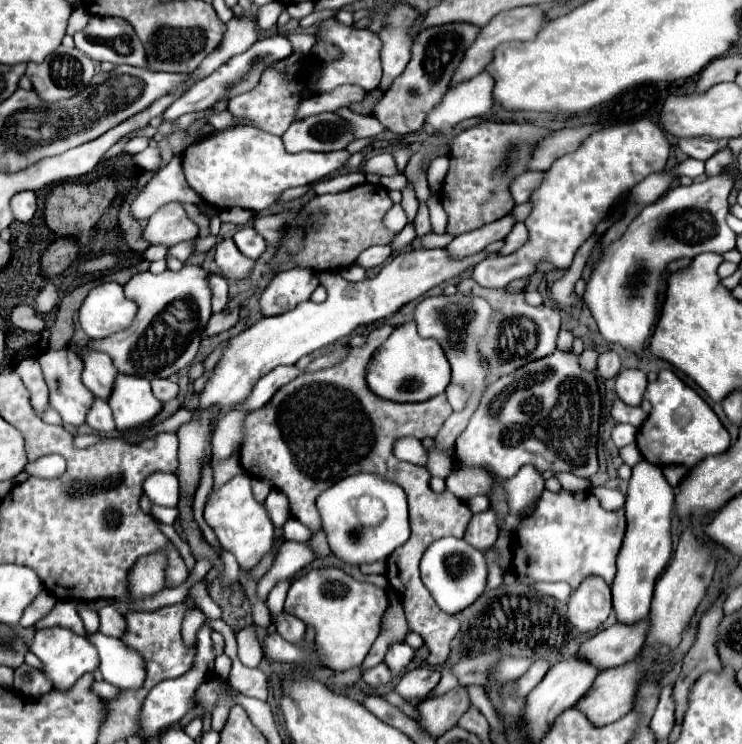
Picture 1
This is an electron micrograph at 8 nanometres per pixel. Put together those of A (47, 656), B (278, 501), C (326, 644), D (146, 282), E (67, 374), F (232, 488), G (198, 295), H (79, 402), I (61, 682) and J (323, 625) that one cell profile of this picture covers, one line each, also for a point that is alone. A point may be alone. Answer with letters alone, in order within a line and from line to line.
A I
B
C J
D G
E H
F

